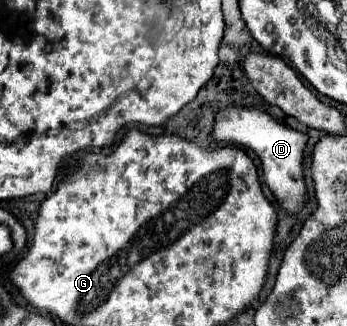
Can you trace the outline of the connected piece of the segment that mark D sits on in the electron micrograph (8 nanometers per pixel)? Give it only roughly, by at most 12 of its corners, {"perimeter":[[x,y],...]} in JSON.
{"perimeter":[[229,107],[213,139],[253,149],[285,211],[305,203],[307,135]]}

